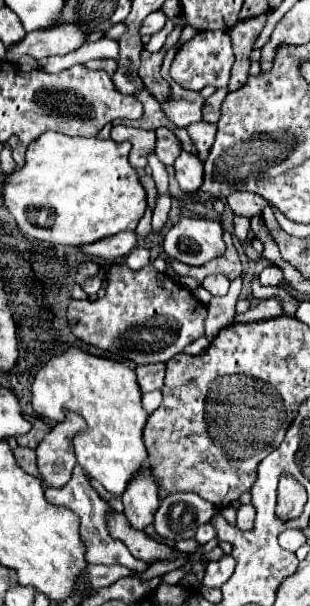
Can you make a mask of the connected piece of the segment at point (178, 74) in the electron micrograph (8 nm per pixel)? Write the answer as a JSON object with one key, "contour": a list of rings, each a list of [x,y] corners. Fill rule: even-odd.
{"contour":[[[207,30],[207,32],[199,32],[195,38],[185,42],[177,50],[177,54],[173,58],[173,64],[169,68],[169,76],[185,90],[199,92],[205,86],[225,88],[227,82],[229,82],[229,72],[231,72],[233,62],[235,62],[235,54],[233,54],[233,44],[231,44],[229,32]]]}

